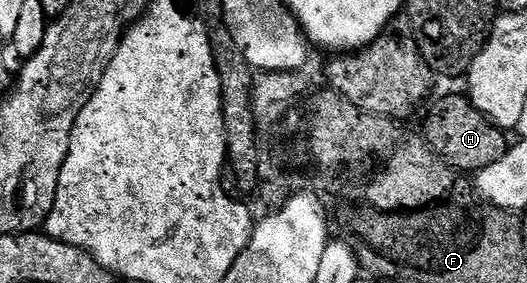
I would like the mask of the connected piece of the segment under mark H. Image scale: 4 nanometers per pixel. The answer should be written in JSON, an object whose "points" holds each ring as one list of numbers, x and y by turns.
{"points":[[448,94,436,103,431,103,428,120,424,124,423,137,441,158,447,160,454,169,461,172,479,172,482,168,490,168,502,156,506,156,510,145,509,135,495,126,488,117,472,103,472,99,460,94]]}

